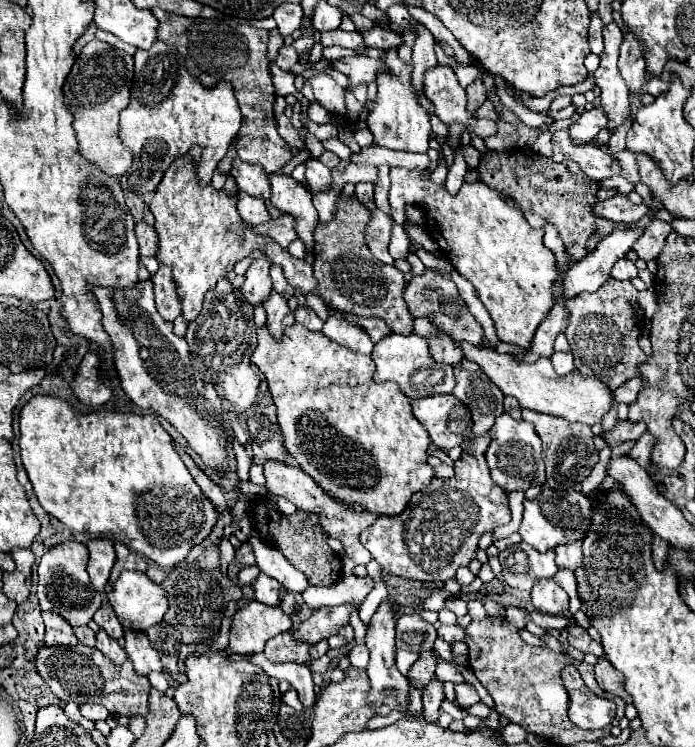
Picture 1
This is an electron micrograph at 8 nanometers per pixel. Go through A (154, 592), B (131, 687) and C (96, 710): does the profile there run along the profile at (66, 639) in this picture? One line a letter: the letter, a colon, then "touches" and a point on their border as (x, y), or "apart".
A: apart
B: touches (60, 645)
C: apart

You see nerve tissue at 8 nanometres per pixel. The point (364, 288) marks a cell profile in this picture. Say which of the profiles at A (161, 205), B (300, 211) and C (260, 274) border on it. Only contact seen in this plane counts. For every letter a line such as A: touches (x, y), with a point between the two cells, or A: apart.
A: touches (315, 280)
B: touches (313, 236)
C: apart

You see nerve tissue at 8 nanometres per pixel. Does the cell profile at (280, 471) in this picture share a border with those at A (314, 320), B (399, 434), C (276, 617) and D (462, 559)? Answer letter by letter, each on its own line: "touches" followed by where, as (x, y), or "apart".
A: apart
B: touches (330, 495)
C: apart
D: touches (361, 542)

